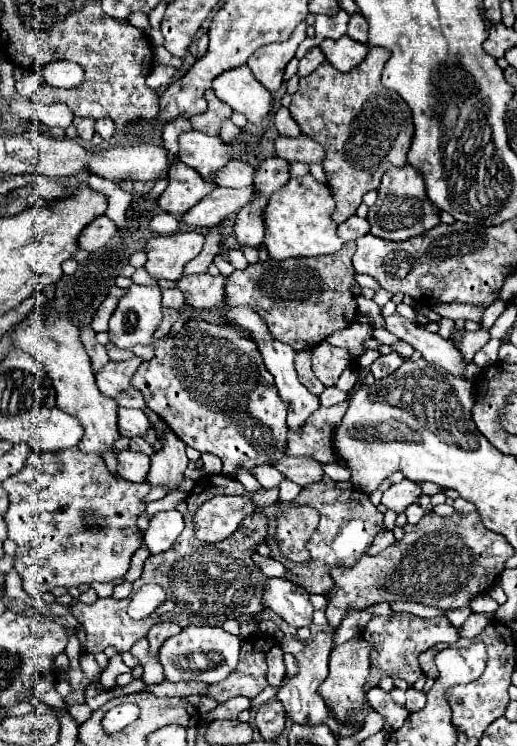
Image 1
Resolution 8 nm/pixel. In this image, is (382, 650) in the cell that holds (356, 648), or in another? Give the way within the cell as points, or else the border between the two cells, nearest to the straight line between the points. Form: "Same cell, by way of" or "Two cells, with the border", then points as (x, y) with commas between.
Two cells, with the border (361, 636), (372, 647), (370, 673), (364, 684), (366, 692)

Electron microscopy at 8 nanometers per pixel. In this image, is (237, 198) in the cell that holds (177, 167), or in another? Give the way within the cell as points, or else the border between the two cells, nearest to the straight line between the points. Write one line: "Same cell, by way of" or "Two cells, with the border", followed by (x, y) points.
Two cells, with the border (182, 217), (183, 213), (191, 210), (191, 207), (194, 207), (197, 203), (200, 203), (201, 199), (209, 195), (216, 186)

